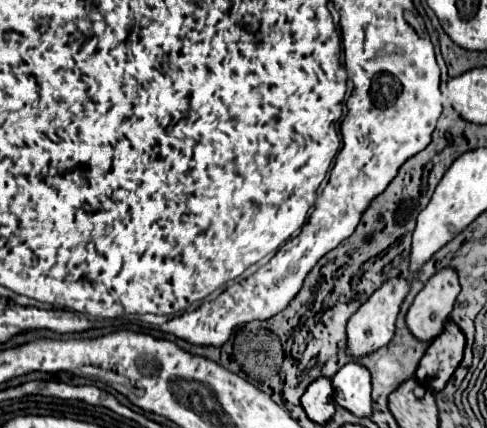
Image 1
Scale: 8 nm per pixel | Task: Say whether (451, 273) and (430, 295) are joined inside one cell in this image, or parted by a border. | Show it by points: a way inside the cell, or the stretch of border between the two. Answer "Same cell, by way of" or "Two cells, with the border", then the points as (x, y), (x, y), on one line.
Same cell, by way of (437, 286)

